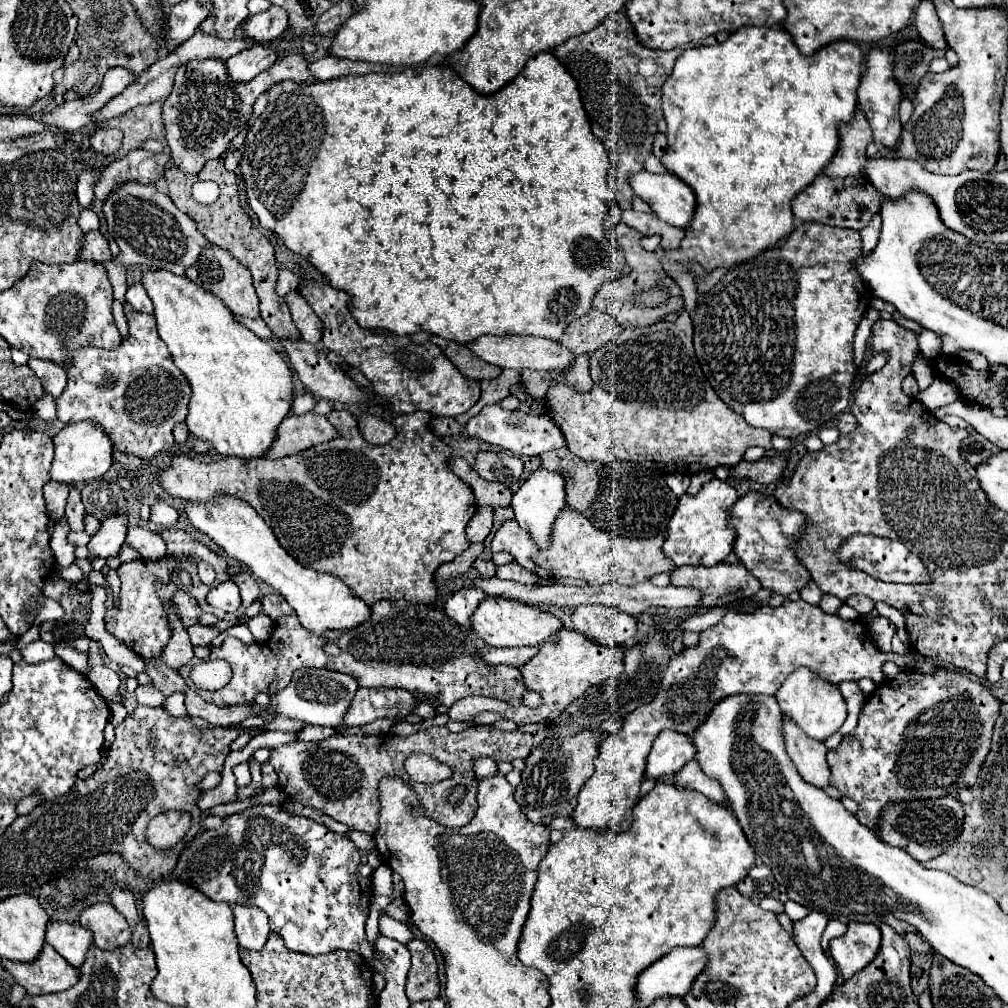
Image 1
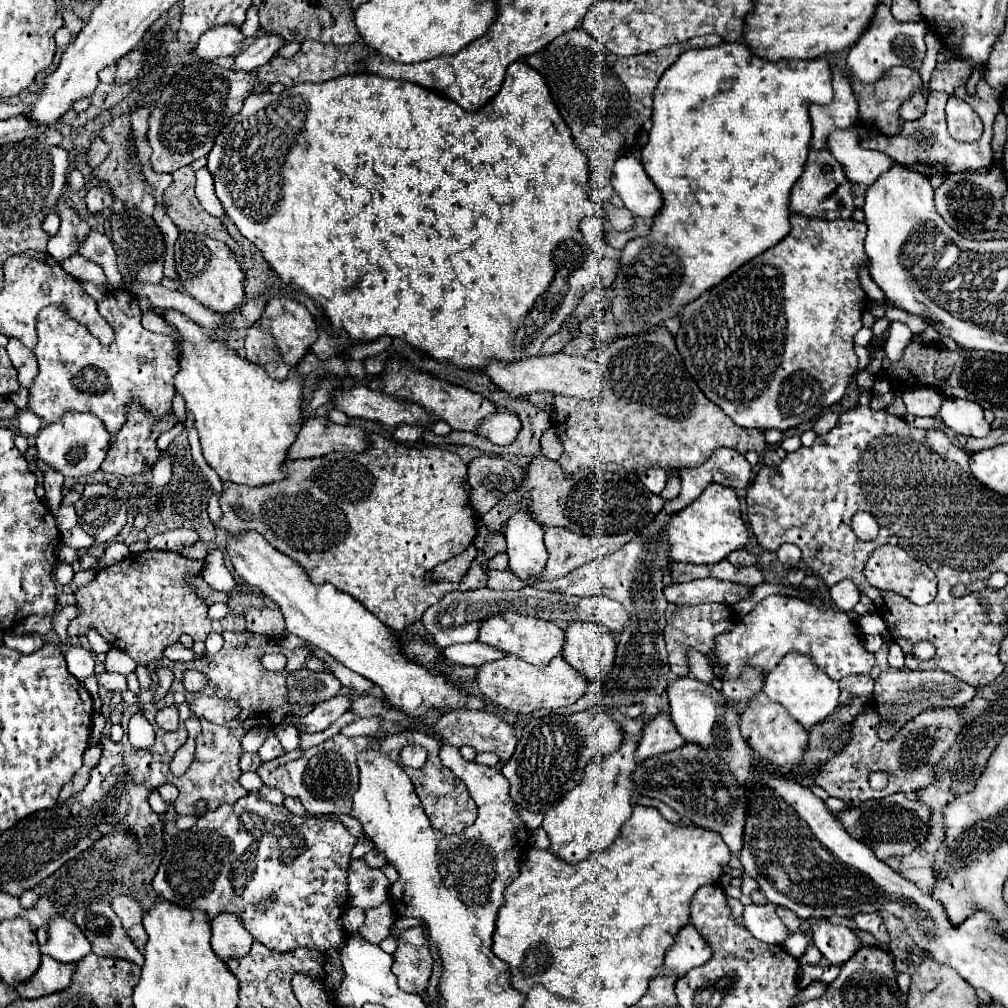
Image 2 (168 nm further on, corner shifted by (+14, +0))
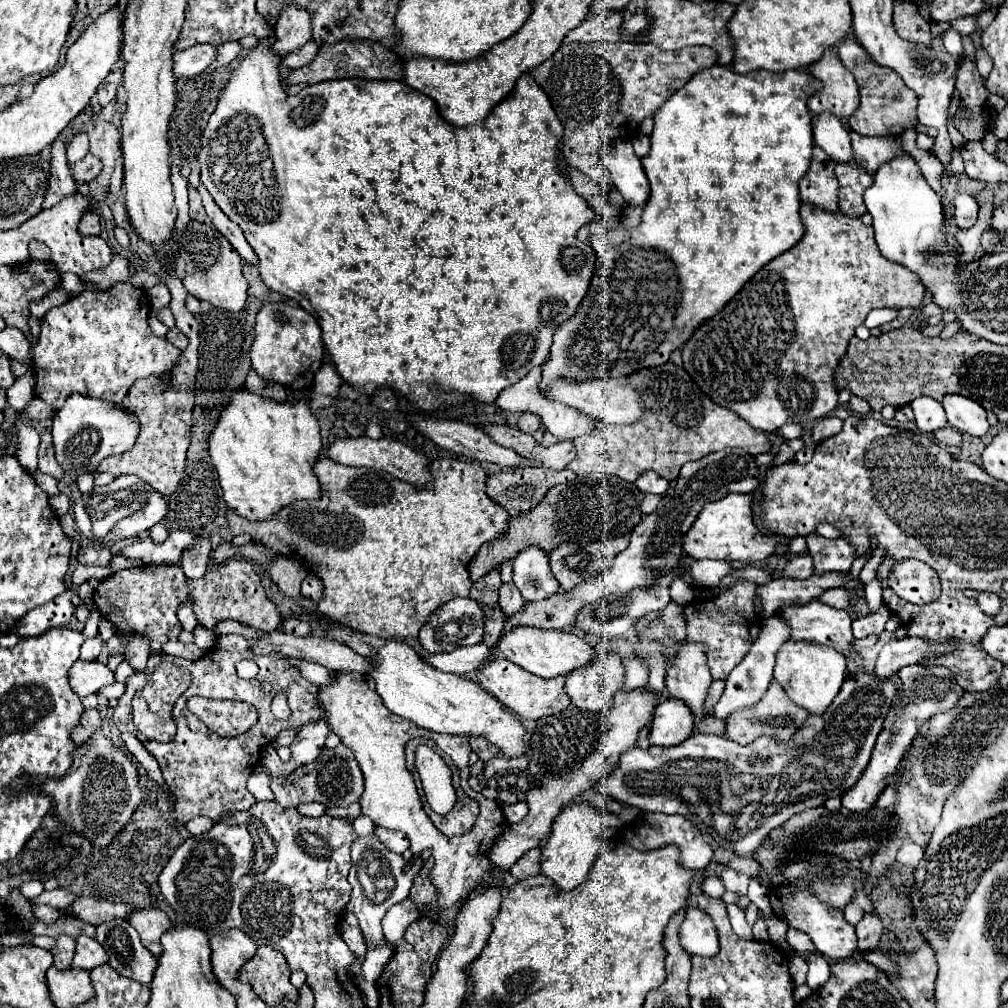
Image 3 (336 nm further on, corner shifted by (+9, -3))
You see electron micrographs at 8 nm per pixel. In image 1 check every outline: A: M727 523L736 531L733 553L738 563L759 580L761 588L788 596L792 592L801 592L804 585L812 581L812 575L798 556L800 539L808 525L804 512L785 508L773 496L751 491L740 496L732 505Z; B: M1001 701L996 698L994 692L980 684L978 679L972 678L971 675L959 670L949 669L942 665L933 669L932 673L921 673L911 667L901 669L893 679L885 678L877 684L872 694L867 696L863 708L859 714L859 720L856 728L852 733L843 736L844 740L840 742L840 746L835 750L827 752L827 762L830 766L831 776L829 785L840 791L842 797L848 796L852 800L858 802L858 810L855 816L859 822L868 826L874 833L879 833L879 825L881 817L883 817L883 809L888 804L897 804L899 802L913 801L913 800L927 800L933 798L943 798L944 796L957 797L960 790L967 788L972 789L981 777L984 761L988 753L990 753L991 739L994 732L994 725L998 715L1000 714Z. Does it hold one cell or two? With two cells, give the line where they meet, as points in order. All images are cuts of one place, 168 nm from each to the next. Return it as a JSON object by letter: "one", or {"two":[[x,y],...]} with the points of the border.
{"A":"one","B":"one"}

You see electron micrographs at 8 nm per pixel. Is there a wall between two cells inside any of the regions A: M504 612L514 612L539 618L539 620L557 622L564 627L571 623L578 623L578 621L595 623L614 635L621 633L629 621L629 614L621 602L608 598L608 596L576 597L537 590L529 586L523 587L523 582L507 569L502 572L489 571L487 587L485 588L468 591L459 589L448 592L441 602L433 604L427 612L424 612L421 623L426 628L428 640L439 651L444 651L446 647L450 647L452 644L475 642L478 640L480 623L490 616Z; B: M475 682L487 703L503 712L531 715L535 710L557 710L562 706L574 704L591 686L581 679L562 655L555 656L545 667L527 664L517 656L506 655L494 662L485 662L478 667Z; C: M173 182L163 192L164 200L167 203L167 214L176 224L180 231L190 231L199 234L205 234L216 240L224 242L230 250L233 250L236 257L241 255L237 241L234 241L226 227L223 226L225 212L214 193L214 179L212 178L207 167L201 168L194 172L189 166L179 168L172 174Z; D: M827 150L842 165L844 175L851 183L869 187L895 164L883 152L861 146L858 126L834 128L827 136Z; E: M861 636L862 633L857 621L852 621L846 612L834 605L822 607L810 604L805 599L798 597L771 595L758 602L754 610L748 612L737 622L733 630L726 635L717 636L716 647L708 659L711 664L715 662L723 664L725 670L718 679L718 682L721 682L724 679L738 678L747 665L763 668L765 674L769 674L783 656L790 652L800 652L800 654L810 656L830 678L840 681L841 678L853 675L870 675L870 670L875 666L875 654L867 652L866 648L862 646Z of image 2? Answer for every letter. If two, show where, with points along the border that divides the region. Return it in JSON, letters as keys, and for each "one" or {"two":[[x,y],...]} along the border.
{"A":{"two":[[486,587],[512,590],[523,587]]},"B":"one","C":{"two":[[195,172],[195,197],[209,213],[222,221]]},"D":"one","E":"one"}

